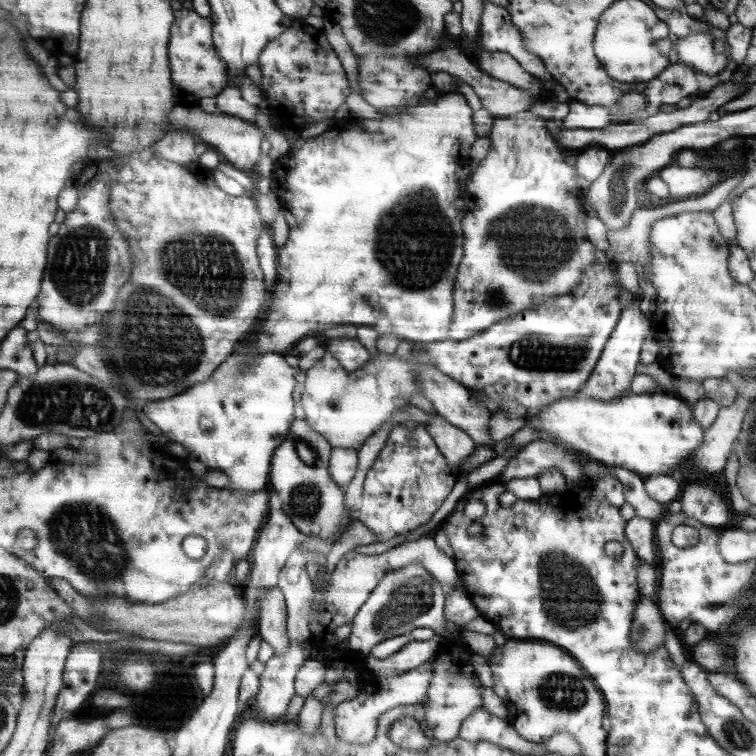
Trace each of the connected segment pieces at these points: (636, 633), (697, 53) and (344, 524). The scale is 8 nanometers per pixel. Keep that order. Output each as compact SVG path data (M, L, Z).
M638 594L630 638L634 636L634 640L638 640L638 649L642 648L642 653L650 653L656 646L665 644L667 622L664 622L660 609L652 599Z
M710 32L690 34L676 42L679 63L687 65L692 70L704 75L717 76L721 74L729 62L734 61L732 55L716 52L715 38Z
M294 418L290 424L290 430L286 434L286 440L274 450L272 466L270 466L270 487L276 492L279 498L281 510L289 516L290 521L305 536L316 536L316 538L334 538L343 533L354 521L351 519L349 508L347 508L346 497L343 488L333 480L329 472L330 454L332 445L316 432L304 419Z

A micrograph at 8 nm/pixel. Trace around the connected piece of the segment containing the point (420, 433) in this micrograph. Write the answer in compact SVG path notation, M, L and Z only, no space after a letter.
M400 424L392 429L384 448L368 471L357 520L376 534L376 542L389 541L425 525L442 506L457 482L446 457L424 425Z

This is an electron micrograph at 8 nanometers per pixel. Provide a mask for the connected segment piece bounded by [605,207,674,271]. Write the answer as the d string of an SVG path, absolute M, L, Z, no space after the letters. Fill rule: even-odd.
M638 207L632 215L628 226L616 231L608 230L608 249L606 256L610 262L636 262L648 271L650 251L653 250L651 238L654 222L672 215L670 208L645 209Z

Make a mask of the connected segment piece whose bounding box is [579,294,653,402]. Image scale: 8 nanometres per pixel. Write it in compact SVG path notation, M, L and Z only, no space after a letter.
M643 294L634 296L632 304L622 310L618 324L605 344L605 350L602 351L601 358L598 359L593 374L590 375L590 378L581 388L579 396L588 396L596 398L596 400L610 402L610 400L618 400L618 398L624 398L627 395L626 392L631 388L630 385L638 371L638 364L641 364L640 352L644 339L653 334L652 320L640 310L642 298Z

